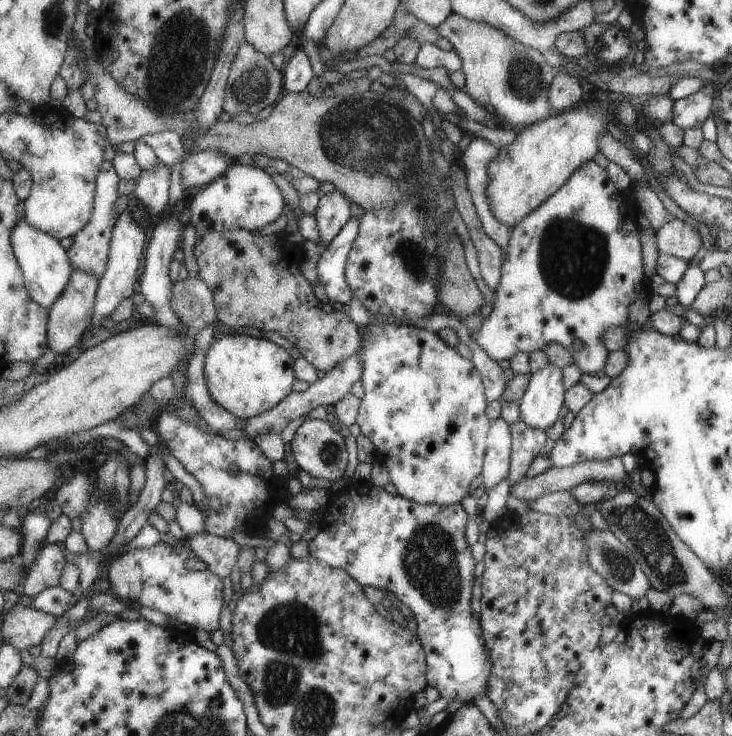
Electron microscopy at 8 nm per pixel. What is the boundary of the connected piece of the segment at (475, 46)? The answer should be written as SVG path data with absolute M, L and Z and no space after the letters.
M454 12L435 29L437 34L453 44L461 58L461 69L466 78L464 91L482 108L502 116L514 125L514 130L526 129L552 115L549 86L557 70L549 65L540 51L512 38L498 27Z

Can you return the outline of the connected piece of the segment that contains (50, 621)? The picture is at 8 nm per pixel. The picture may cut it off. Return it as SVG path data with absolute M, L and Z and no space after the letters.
M18 603L3 615L4 642L20 650L41 644L46 633L57 624L57 618L46 611L25 607Z

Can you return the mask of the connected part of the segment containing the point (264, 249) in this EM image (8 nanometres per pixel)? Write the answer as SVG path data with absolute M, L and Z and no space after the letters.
M244 229L208 233L198 233L194 247L194 256L199 266L200 277L211 288L217 306L218 320L232 329L252 326L262 331L278 332L298 348L302 357L312 363L321 375L333 369L341 360L353 355L362 346L362 334L359 326L350 319L347 312L326 314L320 308L318 298L310 282L300 272L303 253L294 241L286 244L289 238L279 235L254 235Z

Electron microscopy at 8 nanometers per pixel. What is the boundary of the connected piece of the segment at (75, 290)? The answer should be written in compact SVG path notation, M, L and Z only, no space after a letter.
M74 271L60 298L49 308L47 341L54 354L66 354L70 348L80 345L82 335L91 324L98 281L98 278L91 274Z

